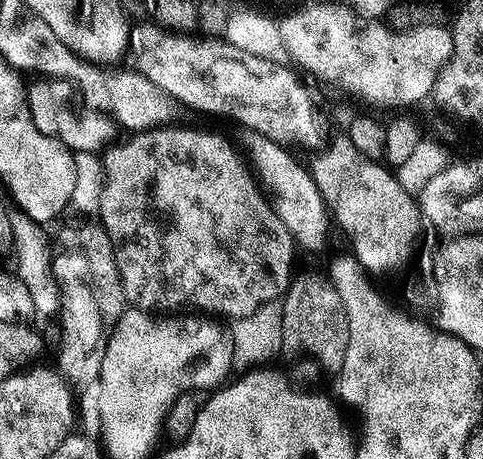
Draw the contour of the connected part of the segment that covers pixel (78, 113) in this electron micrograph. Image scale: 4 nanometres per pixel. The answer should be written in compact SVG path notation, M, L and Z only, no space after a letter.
M63 78L34 81L38 82L32 83L31 86L29 83L24 97L30 106L30 119L42 134L63 142L71 152L101 151L115 137L114 119L101 114L100 111L85 109L82 99L76 96L76 91L69 82L65 82Z

